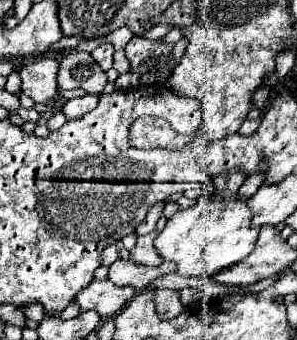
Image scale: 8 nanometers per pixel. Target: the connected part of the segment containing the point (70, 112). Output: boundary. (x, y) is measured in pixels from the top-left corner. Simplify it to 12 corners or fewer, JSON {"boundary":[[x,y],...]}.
{"boundary":[[87,94],[63,106],[67,118],[79,118],[99,104],[99,96]]}

